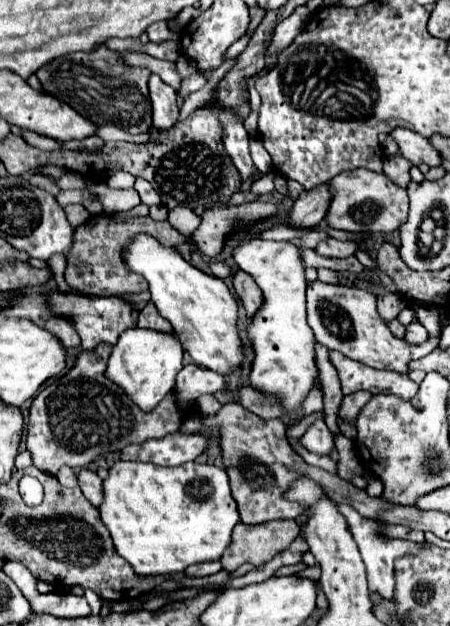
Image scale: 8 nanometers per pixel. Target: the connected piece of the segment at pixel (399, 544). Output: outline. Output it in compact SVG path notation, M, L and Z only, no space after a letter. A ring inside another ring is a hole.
M338 503L338 510L343 514L343 518L347 520L347 526L359 546L359 552L361 552L361 558L367 566L367 580L369 580L369 590L379 594L381 598L385 600L395 600L395 580L393 580L393 562L397 558L401 558L403 554L415 554L423 548L423 544L413 544L413 542L407 542L407 540L389 540L389 538L383 538L377 530L381 526L381 522L375 522L375 520L369 520L369 518L363 518L355 508L349 506L349 504Z

